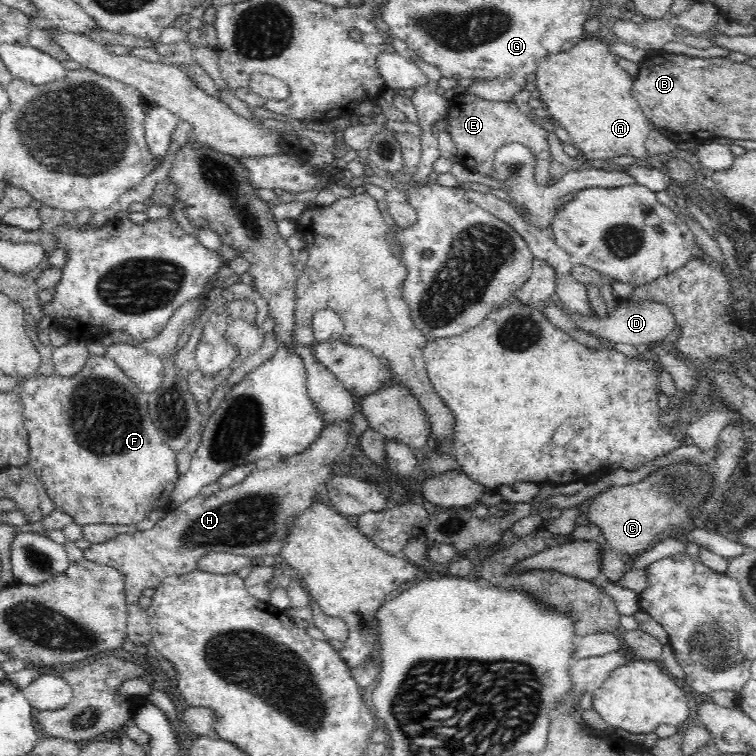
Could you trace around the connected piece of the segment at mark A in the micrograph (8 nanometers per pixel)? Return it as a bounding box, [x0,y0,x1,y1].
[535,36,650,164]

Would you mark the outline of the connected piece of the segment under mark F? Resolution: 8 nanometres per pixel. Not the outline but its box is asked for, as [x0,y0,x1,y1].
[18,356,179,526]

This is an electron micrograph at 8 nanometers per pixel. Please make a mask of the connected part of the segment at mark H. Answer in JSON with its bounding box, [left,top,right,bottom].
[83,419,352,646]

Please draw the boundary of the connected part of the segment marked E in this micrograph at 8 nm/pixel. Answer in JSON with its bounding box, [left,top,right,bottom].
[446,92,552,184]

